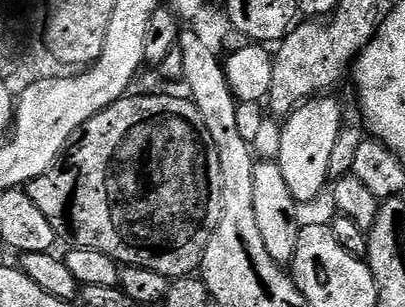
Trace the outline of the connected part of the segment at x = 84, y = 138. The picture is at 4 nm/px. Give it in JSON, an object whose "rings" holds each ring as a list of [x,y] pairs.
{"rings":[[[136,95],[114,101],[102,113],[90,117],[86,125],[82,125],[70,137],[70,141],[64,147],[64,152],[32,183],[27,184],[26,190],[30,201],[42,209],[42,217],[50,221],[61,240],[64,239],[73,248],[82,250],[96,250],[104,253],[106,257],[115,259],[120,265],[126,267],[141,267],[142,269],[154,269],[154,273],[162,273],[170,281],[183,279],[199,272],[200,262],[204,256],[206,245],[218,225],[218,217],[222,217],[222,177],[218,173],[218,153],[214,149],[214,141],[210,141],[210,133],[206,133],[206,125],[198,113],[198,109],[191,99],[176,95]]]}

